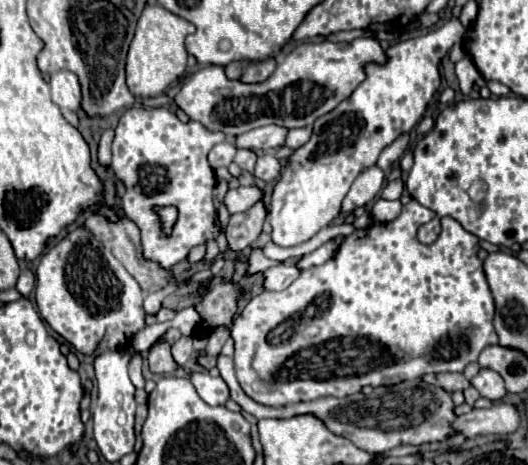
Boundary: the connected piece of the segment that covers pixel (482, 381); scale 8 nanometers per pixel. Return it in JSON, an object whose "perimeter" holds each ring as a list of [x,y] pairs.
{"perimeter":[[[483,368],[475,378],[471,378],[471,384],[479,390],[481,396],[485,396],[485,398],[489,398],[493,402],[501,400],[507,394],[505,382],[501,380],[501,374],[497,374],[497,372],[489,370],[489,368]]]}

